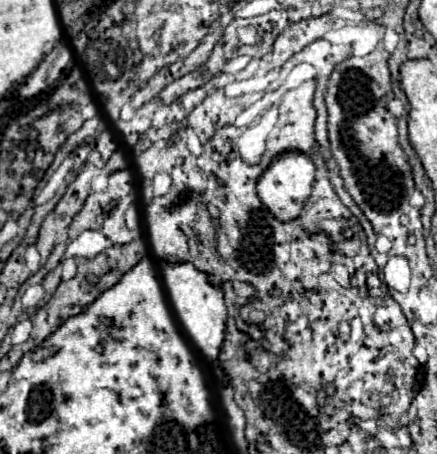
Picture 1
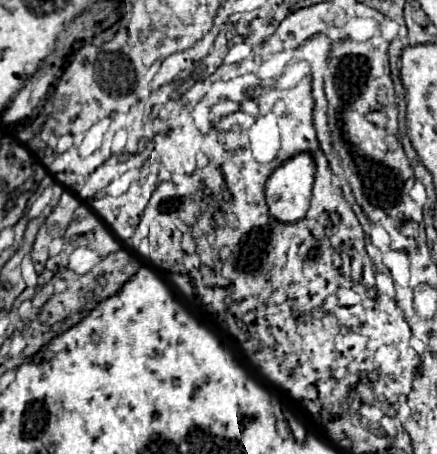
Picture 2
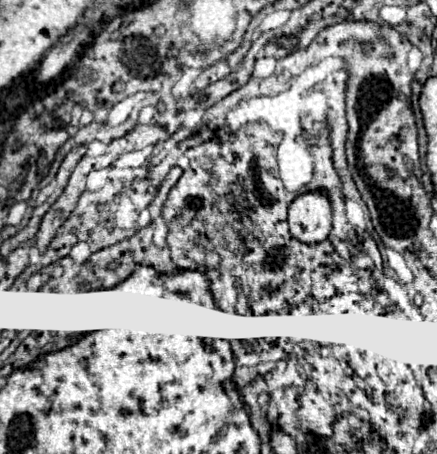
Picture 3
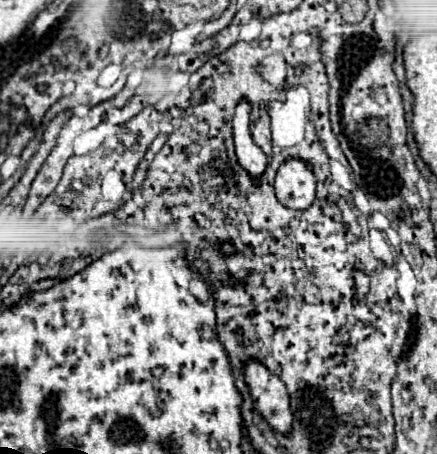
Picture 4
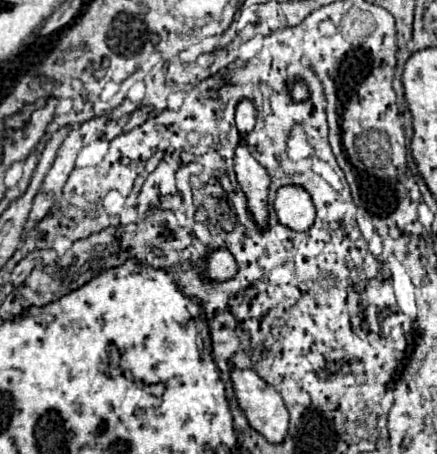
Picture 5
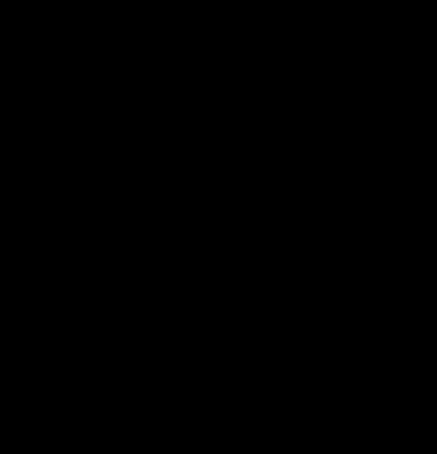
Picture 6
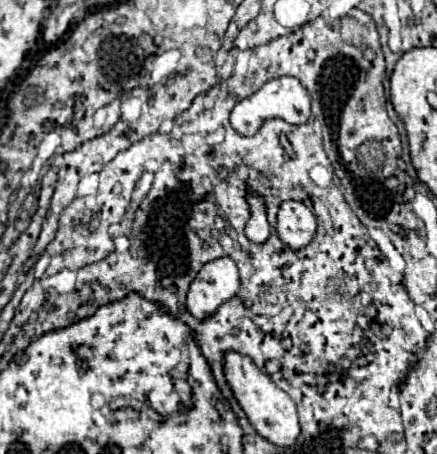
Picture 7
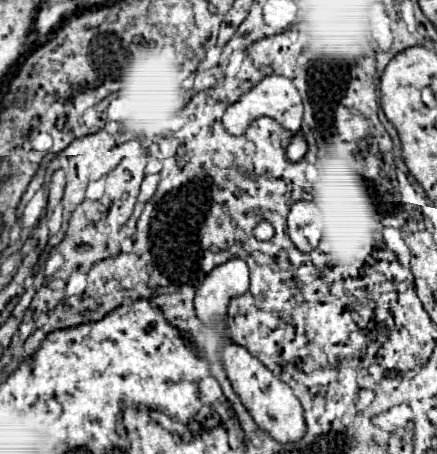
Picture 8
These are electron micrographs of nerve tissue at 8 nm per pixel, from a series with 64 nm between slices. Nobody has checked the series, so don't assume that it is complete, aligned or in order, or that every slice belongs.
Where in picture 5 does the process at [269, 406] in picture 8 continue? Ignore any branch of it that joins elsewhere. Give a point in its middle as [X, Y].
[264, 408]

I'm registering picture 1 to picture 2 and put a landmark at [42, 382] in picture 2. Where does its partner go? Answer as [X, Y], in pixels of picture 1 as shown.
[45, 373]

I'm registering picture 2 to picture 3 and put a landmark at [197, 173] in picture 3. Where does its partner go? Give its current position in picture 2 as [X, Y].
[169, 175]

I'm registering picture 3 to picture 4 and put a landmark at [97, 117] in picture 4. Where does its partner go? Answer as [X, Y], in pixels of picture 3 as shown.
[111, 150]

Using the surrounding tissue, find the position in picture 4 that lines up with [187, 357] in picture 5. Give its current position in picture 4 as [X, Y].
[187, 341]

